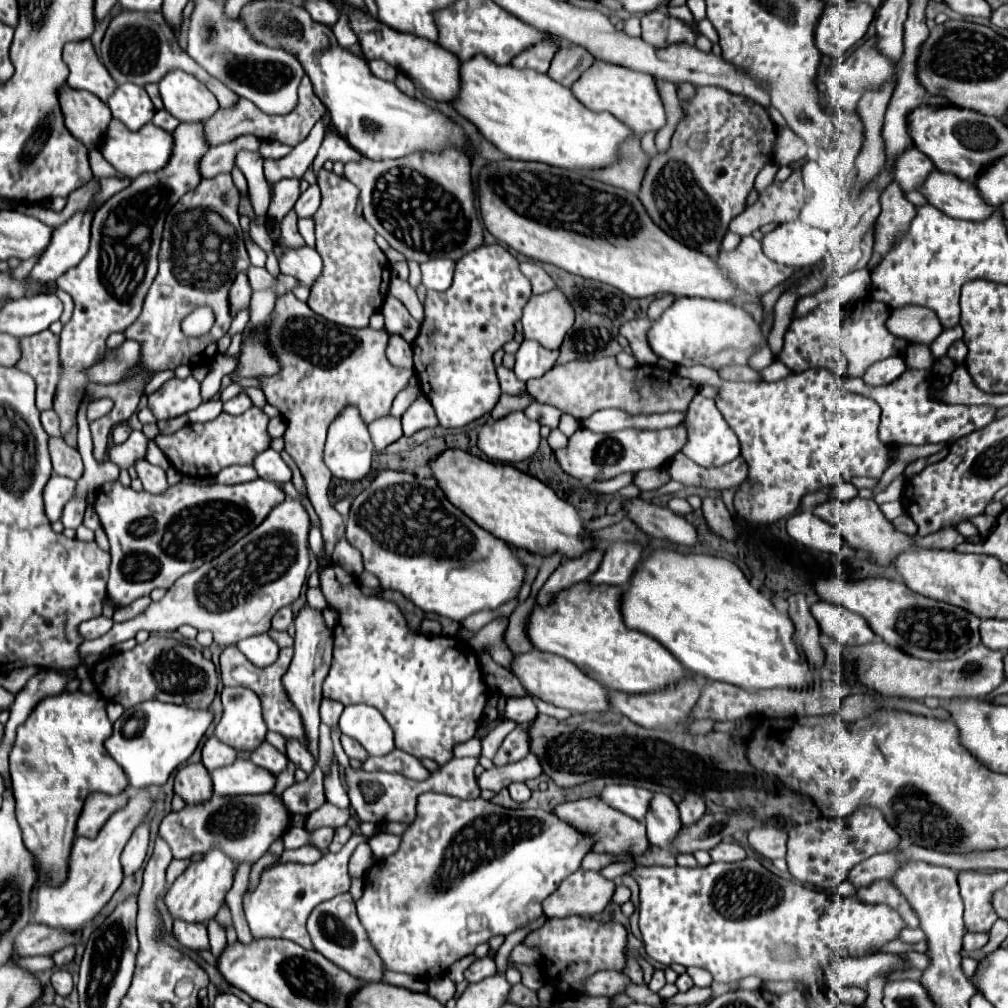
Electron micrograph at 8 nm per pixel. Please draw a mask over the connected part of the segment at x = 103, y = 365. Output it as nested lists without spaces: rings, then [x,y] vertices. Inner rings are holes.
[[[125,340],[117,350],[111,350],[105,362],[99,362],[91,368],[89,376],[97,384],[113,384],[127,378],[127,374],[137,368],[141,358],[139,342]]]

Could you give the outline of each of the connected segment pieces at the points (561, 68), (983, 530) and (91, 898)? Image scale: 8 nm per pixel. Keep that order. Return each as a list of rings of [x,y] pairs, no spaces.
[[[569,44],[561,52],[555,54],[547,76],[559,84],[571,88],[575,84],[575,80],[579,80],[579,76],[593,64],[593,60],[595,58],[583,46]]]
[[[987,514],[975,516],[971,522],[977,526],[977,530],[979,530],[981,538],[985,538],[985,536],[993,530],[993,526],[995,526],[995,518],[993,518],[993,516],[987,516]]]
[[[139,790],[131,796],[129,806],[115,812],[107,824],[101,828],[97,838],[89,840],[83,836],[77,836],[71,854],[69,854],[69,868],[65,882],[53,886],[53,884],[41,884],[35,890],[35,912],[33,918],[37,924],[45,924],[49,928],[61,928],[67,934],[75,934],[83,924],[93,920],[105,904],[113,898],[115,890],[123,882],[123,868],[121,868],[121,852],[131,838],[133,830],[143,822],[143,818],[151,812],[153,796],[149,790]]]

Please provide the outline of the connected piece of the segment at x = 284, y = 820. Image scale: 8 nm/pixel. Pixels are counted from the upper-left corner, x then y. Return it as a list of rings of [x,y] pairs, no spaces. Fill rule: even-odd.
[[[273,794],[263,796],[215,796],[207,804],[185,806],[181,812],[171,812],[163,818],[159,826],[159,836],[169,844],[173,858],[191,858],[195,854],[205,854],[213,846],[221,846],[237,864],[259,860],[267,848],[287,832],[289,812],[285,804]],[[251,810],[251,820],[249,820]]]

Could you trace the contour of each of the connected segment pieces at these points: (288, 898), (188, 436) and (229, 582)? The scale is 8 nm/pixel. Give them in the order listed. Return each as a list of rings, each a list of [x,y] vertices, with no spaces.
[[[353,834],[349,842],[337,852],[331,854],[327,852],[319,862],[315,864],[299,864],[299,862],[283,862],[275,864],[271,868],[265,868],[259,876],[259,884],[243,896],[243,912],[245,920],[251,928],[251,934],[255,938],[287,938],[297,942],[303,948],[313,948],[309,934],[305,930],[307,916],[311,910],[325,902],[331,900],[337,894],[343,894],[349,890],[351,878],[347,872],[347,862],[357,848],[357,844],[367,842],[369,836],[365,834]]]
[[[253,406],[239,416],[229,416],[221,412],[211,422],[187,424],[173,434],[159,434],[155,436],[155,442],[179,474],[191,478],[209,478],[233,464],[253,464],[255,456],[271,446],[267,424],[269,416],[261,408]]]
[[[299,500],[277,504],[245,538],[227,548],[215,560],[181,576],[163,600],[151,602],[151,606],[137,618],[113,624],[105,636],[85,640],[79,646],[79,658],[85,660],[89,654],[103,654],[107,648],[135,638],[139,630],[173,632],[179,626],[189,624],[197,630],[211,630],[215,644],[219,646],[231,646],[247,636],[267,632],[273,614],[283,606],[291,606],[299,598],[301,586],[307,580],[309,530],[309,514]]]

